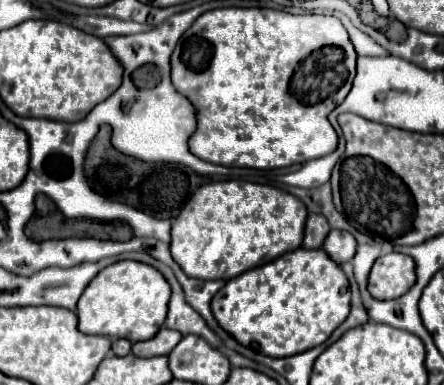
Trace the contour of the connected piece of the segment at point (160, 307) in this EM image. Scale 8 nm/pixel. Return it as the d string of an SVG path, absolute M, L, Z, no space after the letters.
M122 260L102 272L86 286L78 300L78 330L84 334L116 336L130 342L148 340L164 326L166 306L170 300L170 284L148 264Z

